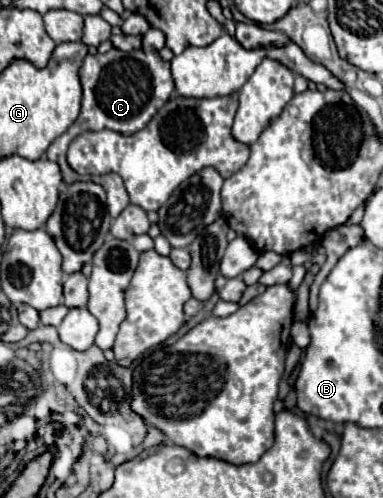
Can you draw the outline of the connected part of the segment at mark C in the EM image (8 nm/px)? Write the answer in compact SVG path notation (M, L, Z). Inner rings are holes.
M111 48L107 54L95 54L87 56L79 66L79 80L83 86L83 100L81 100L81 112L79 118L67 128L65 134L61 134L47 150L47 158L57 162L63 174L65 184L75 184L79 180L95 182L105 188L107 192L107 206L111 218L117 218L127 206L129 206L129 194L123 186L123 180L117 174L103 174L103 176L79 176L75 170L67 166L65 152L69 142L87 132L87 130L113 130L125 136L135 134L137 130L145 128L149 120L157 114L157 110L167 104L171 92L173 92L173 78L169 70L169 62L163 62L159 58L159 52L121 52Z

